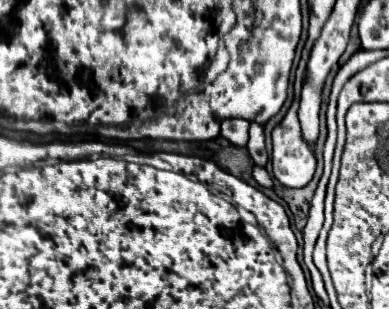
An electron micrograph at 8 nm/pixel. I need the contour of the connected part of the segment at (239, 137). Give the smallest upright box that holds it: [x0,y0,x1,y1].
[222,118,250,146]

